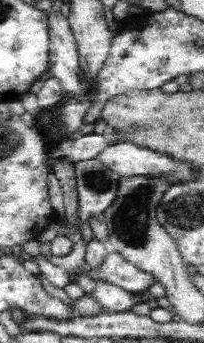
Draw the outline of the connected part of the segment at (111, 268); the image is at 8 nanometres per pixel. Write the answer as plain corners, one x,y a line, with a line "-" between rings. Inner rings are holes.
112,251
105,257
101,268
97,272
92,270
88,264
84,264
79,270
69,272
69,278
73,282
76,282
79,276
87,276
92,280
103,279
115,283
124,291
132,293
138,293
138,291
148,293
148,287
159,282
155,275
138,269
129,261
126,261
122,254

